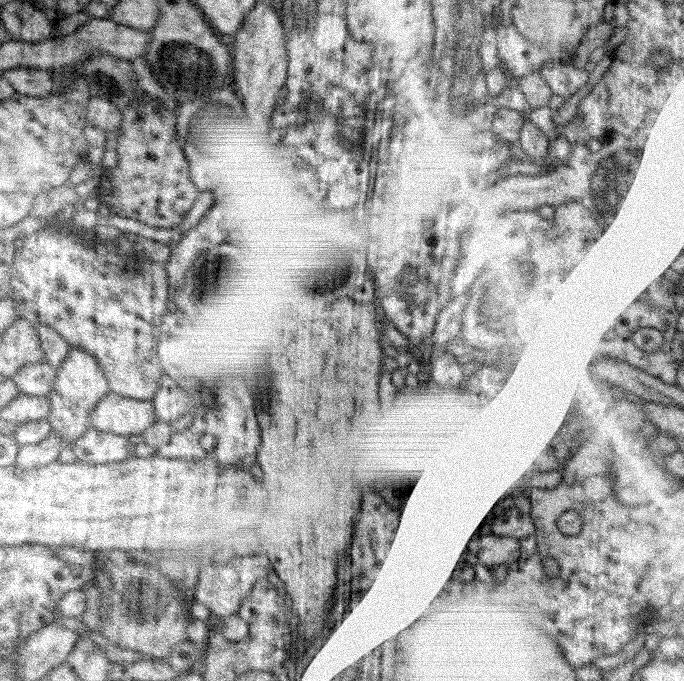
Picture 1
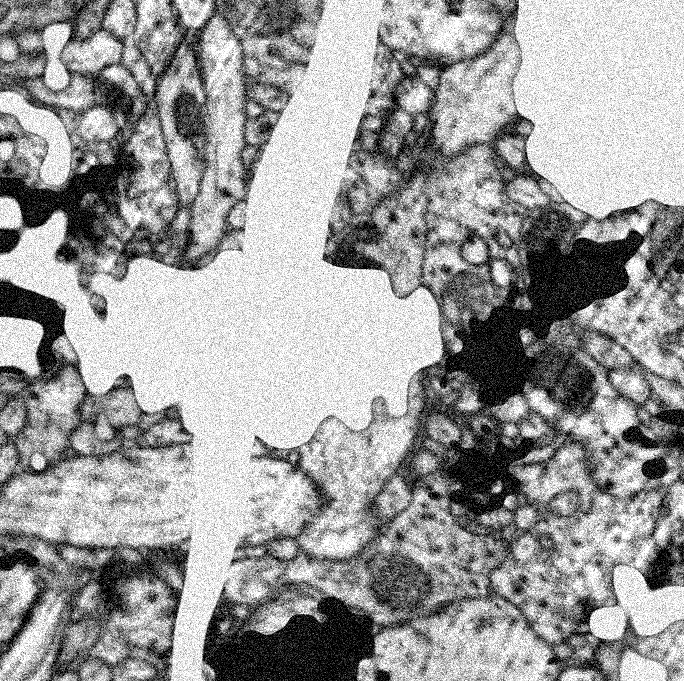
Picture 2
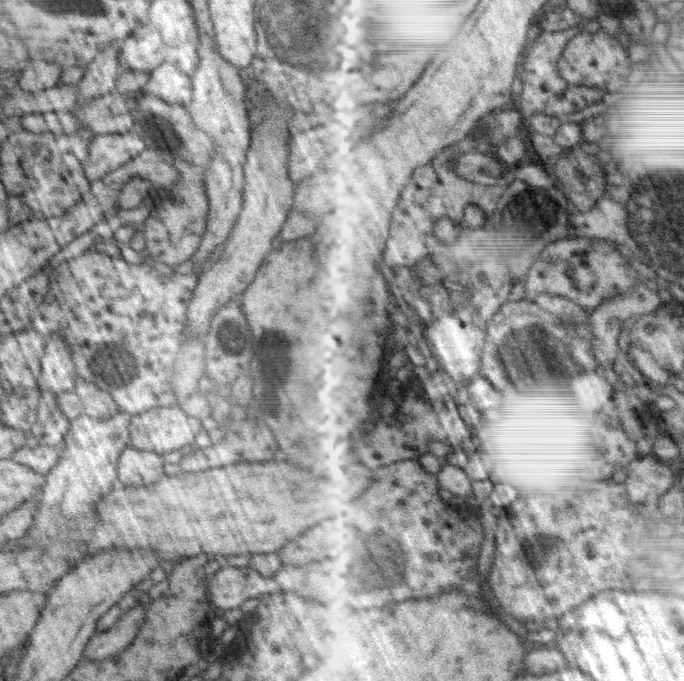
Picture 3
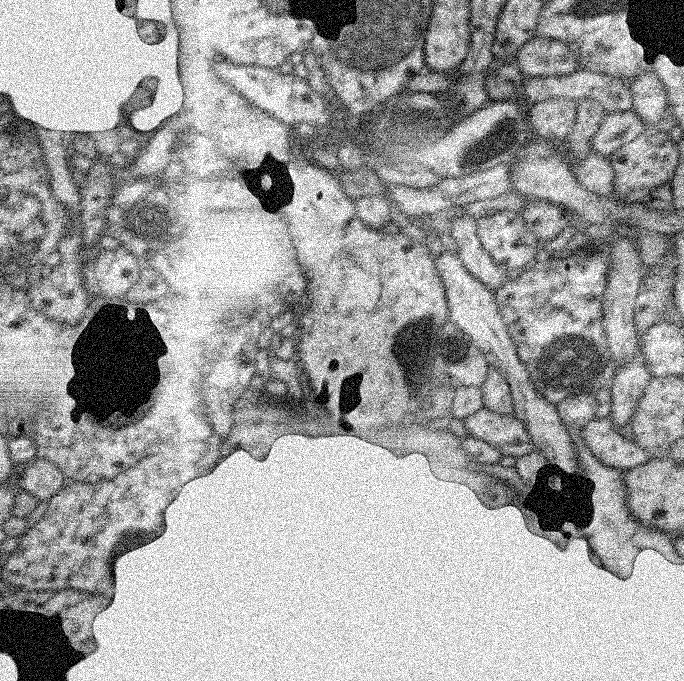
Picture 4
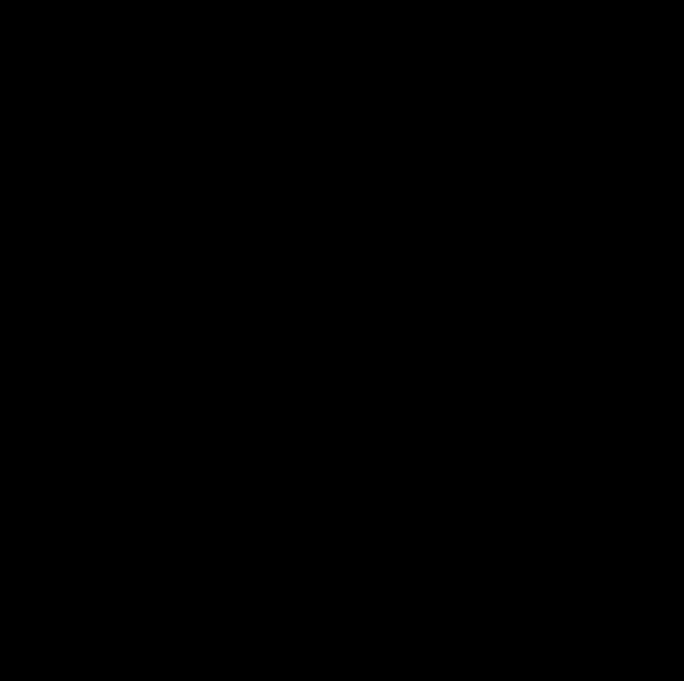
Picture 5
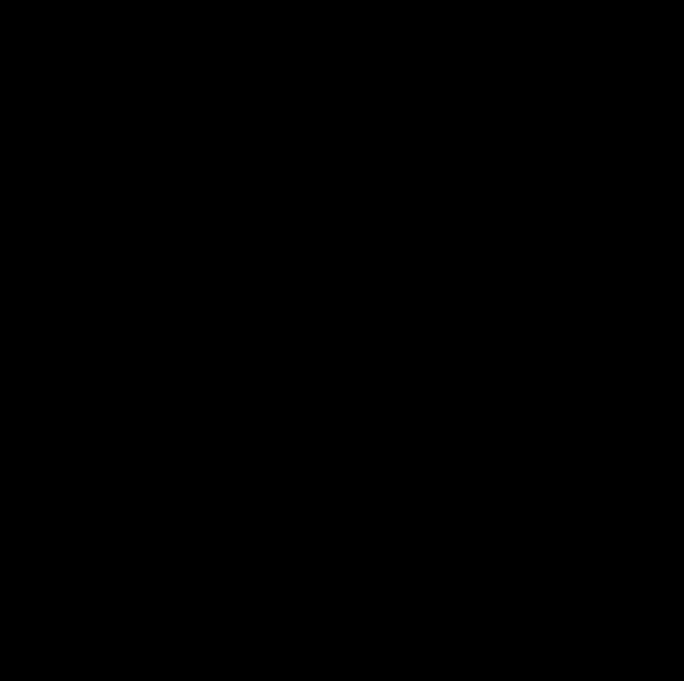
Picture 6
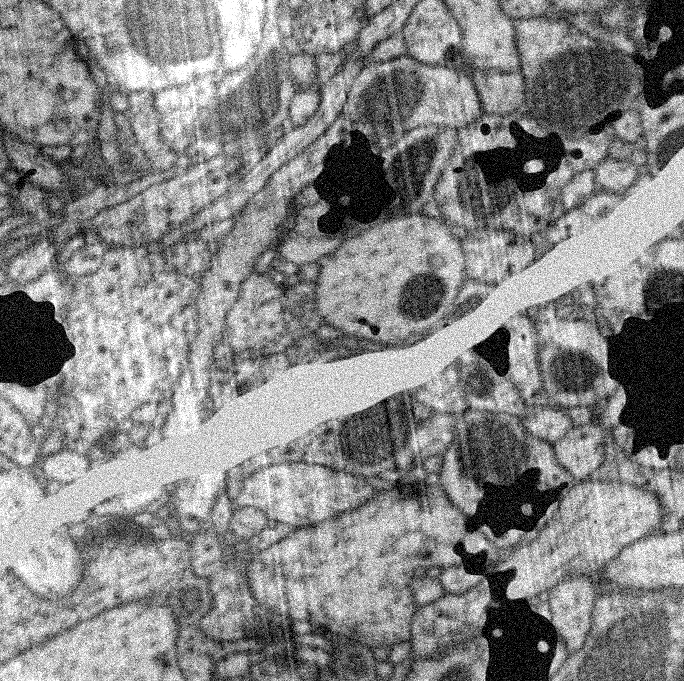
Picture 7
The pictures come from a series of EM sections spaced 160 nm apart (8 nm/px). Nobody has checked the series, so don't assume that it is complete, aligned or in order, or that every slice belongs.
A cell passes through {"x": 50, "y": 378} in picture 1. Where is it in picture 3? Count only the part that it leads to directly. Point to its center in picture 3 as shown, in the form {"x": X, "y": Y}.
{"x": 60, "y": 375}

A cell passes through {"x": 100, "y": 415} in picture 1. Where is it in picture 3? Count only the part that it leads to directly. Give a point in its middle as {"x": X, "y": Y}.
{"x": 165, "y": 429}

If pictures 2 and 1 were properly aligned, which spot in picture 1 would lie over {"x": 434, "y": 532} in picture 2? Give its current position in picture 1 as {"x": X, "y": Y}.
{"x": 385, "y": 519}

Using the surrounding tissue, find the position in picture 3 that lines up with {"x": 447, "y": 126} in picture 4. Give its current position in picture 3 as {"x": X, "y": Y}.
{"x": 236, "y": 129}

